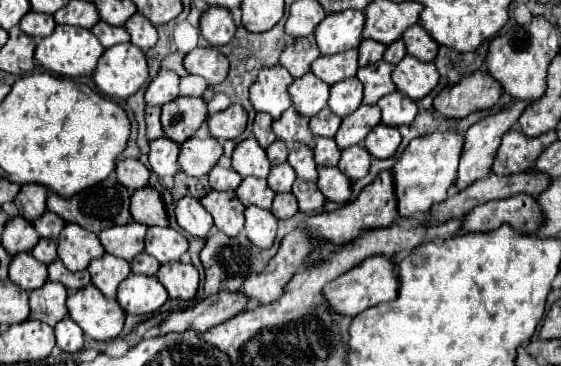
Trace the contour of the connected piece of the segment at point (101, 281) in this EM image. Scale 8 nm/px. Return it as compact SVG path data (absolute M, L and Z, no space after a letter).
M103 254L101 258L93 260L89 264L89 274L91 274L91 282L107 296L107 298L115 298L119 284L131 274L131 266L127 260L117 258L113 254Z

